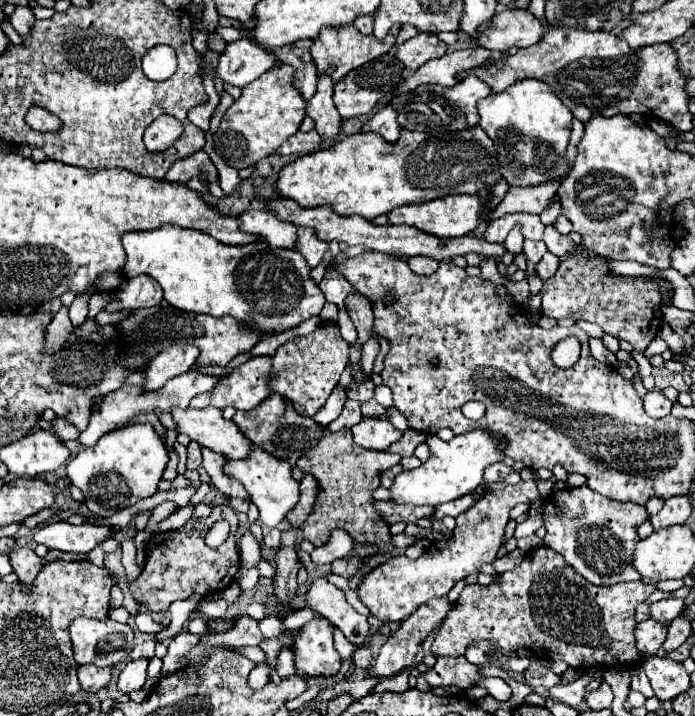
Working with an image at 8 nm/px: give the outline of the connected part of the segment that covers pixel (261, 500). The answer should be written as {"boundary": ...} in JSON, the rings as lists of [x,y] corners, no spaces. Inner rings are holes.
{"boundary":[[[252,448],[244,460],[226,460],[224,474],[232,476],[232,480],[240,480],[248,490],[252,502],[260,510],[260,522],[268,528],[278,526],[284,516],[298,502],[298,482],[292,478],[290,464],[286,460],[278,460],[260,448]]]}

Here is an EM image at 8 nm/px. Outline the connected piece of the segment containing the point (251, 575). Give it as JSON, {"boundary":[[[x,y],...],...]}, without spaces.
{"boundary":[[[250,568],[250,570],[240,570],[240,588],[242,590],[250,590],[258,584],[260,580],[260,572],[258,568]]]}

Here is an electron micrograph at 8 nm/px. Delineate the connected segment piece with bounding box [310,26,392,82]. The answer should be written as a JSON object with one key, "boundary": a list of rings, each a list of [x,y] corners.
{"boundary":[[[344,26],[344,28],[324,28],[324,32],[320,32],[320,36],[312,42],[310,54],[316,64],[318,76],[324,74],[328,68],[334,68],[334,82],[338,82],[350,70],[386,54],[390,48],[392,48],[392,40],[376,40],[372,34],[362,36],[354,26]]]}

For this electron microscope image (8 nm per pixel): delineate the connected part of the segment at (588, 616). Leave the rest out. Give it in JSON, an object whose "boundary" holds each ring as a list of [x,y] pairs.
{"boundary":[[[548,546],[534,548],[528,552],[520,566],[510,572],[498,574],[498,578],[490,586],[472,584],[466,586],[444,618],[434,642],[434,656],[460,656],[466,646],[476,640],[492,640],[502,650],[520,650],[530,648],[538,658],[544,660],[562,660],[570,668],[588,668],[592,664],[598,666],[626,666],[628,662],[638,662],[642,656],[634,644],[634,610],[640,602],[644,602],[656,588],[652,584],[638,582],[620,582],[614,586],[592,586],[580,574],[572,570],[564,562],[564,558]]]}

